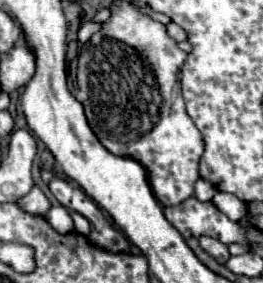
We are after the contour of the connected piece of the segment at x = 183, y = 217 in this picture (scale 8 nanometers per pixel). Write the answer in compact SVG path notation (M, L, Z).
M190 197L180 205L164 207L164 215L182 233L184 239L208 235L222 241L224 245L238 243L246 247L246 239L242 239L242 225L232 223L210 201L202 203Z

